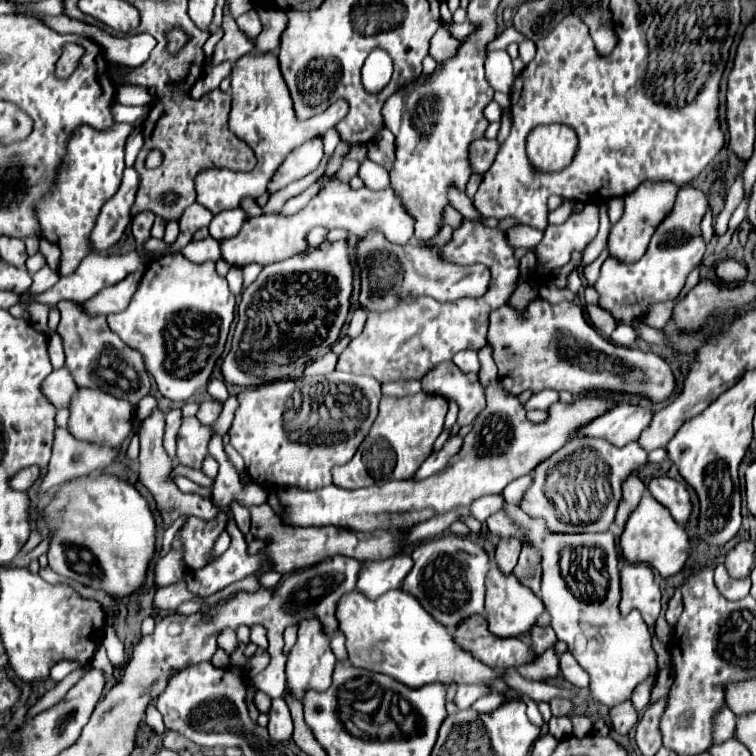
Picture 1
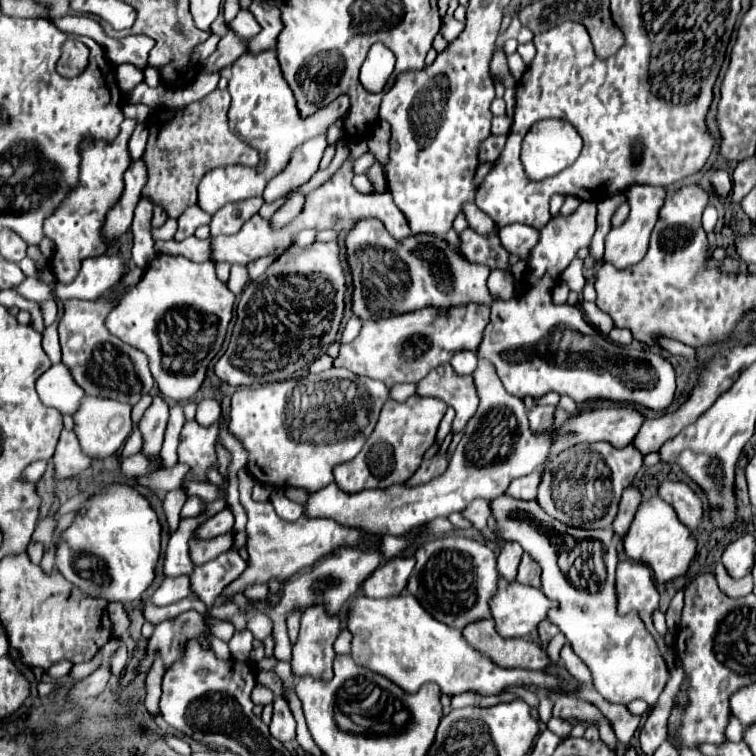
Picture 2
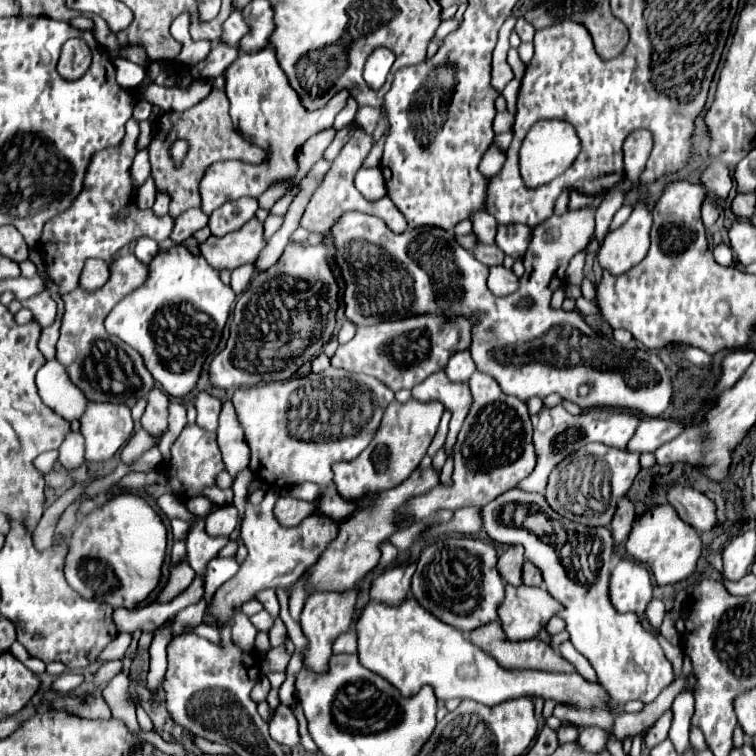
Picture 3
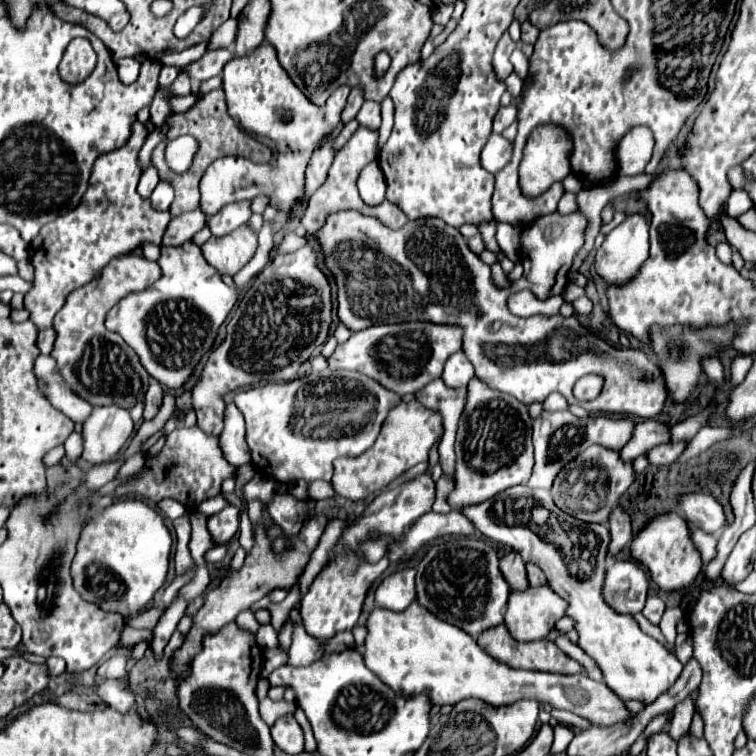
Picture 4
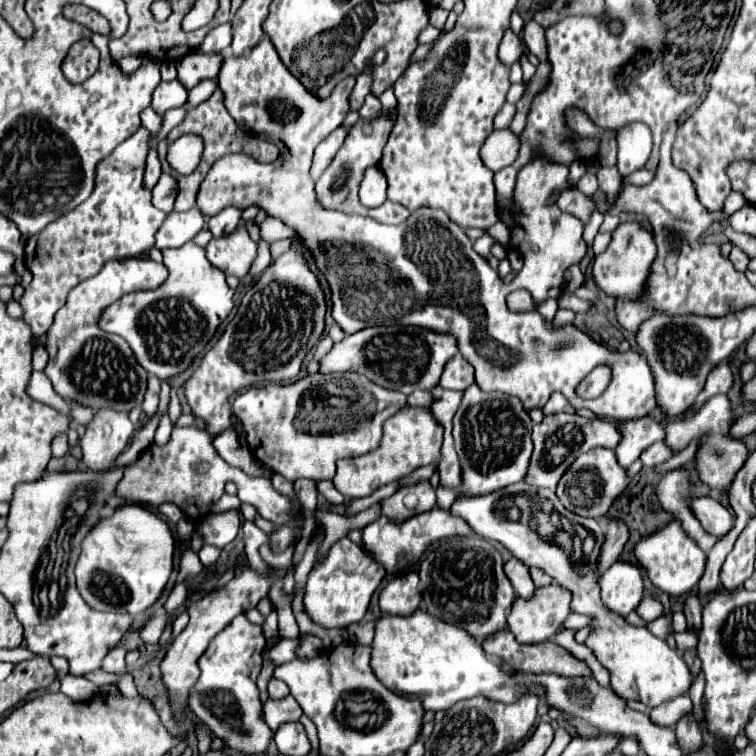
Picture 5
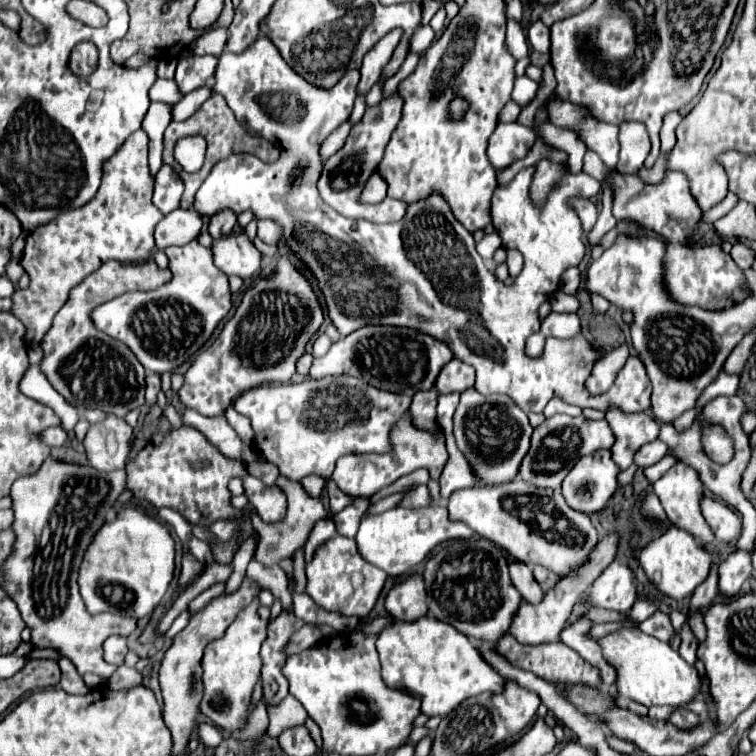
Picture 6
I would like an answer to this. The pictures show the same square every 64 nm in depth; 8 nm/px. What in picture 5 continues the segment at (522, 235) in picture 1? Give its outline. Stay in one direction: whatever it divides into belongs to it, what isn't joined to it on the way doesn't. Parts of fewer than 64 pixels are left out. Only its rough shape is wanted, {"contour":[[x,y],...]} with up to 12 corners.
{"contour":[[496,222],[486,232],[502,246],[508,246],[508,226]]}

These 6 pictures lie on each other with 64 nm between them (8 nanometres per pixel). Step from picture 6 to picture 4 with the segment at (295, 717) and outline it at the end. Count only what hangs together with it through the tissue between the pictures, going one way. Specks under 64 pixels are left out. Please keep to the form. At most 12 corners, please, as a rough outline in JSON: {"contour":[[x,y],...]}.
{"contour":[[288,700],[260,702],[260,714],[270,726],[282,716],[294,716],[296,704]]}

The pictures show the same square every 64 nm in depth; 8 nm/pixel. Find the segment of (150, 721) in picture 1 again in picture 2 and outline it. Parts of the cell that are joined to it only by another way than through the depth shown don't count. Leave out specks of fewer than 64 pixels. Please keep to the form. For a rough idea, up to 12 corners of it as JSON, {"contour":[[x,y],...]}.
{"contour":[[156,658],[146,678],[146,708],[158,714],[164,664]]}

